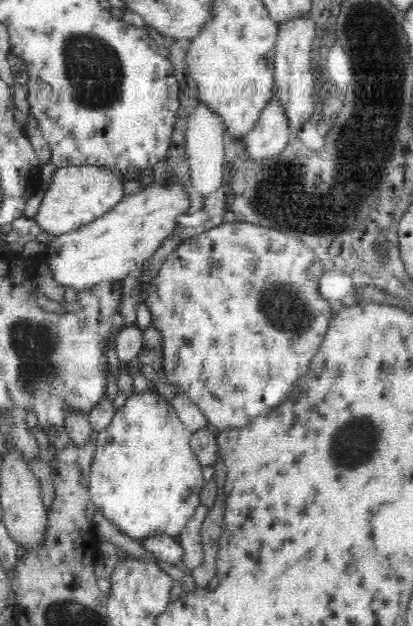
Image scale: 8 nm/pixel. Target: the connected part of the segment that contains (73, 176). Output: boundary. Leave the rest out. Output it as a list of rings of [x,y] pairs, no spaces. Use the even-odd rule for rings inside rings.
[[[95,165],[68,166],[57,168],[49,188],[34,216],[42,231],[53,236],[78,229],[108,213],[124,197],[123,172],[116,168]]]

